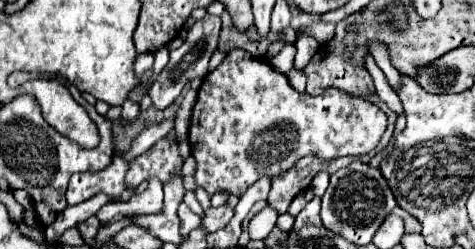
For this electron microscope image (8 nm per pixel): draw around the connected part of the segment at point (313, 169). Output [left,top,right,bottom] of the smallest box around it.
[267,152,375,212]

